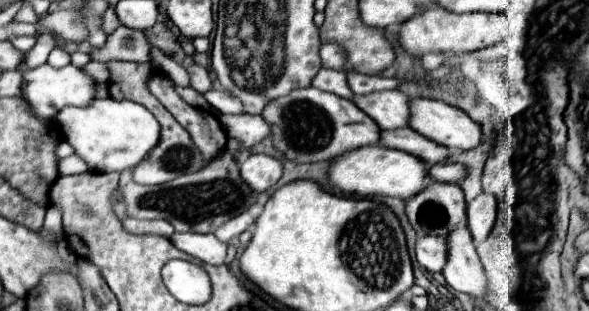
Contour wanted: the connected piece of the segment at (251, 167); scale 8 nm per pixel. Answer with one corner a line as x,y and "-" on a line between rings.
248,155
240,167
240,175
254,191
260,193
280,179
282,163
270,155

